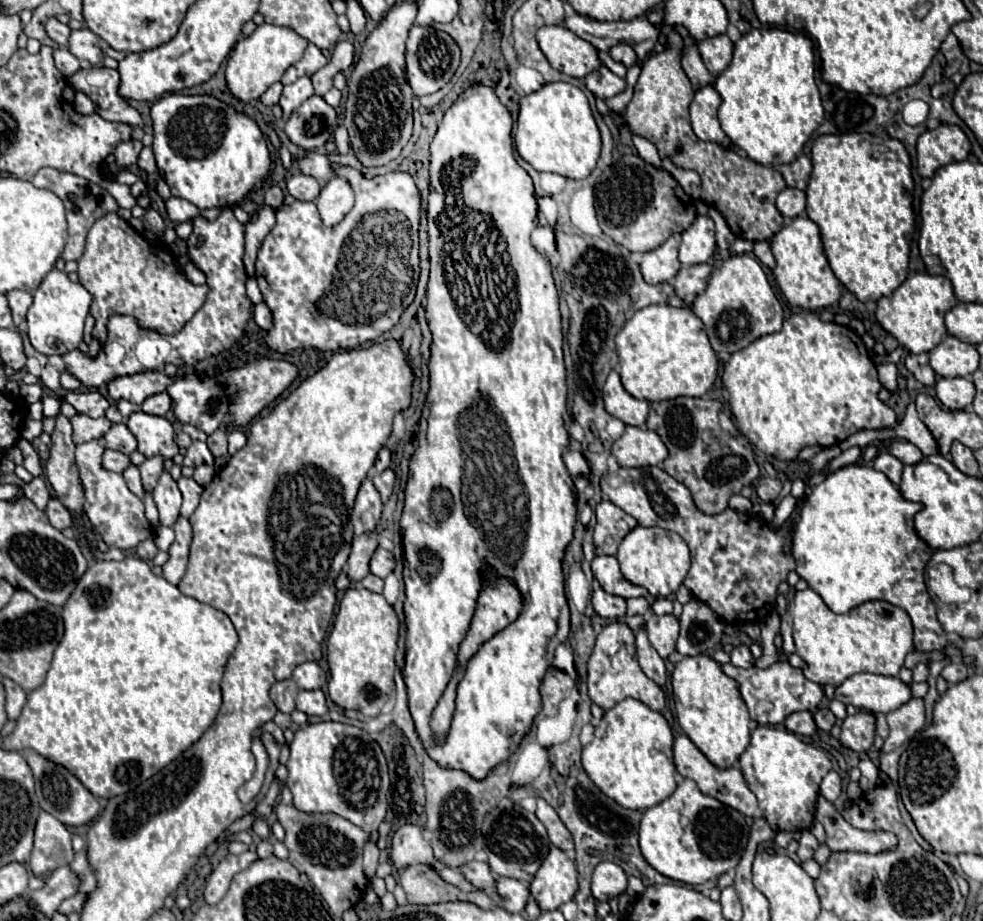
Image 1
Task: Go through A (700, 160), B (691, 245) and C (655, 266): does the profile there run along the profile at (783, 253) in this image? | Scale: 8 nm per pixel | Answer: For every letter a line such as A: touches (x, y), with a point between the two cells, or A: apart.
A: touches (777, 230)
B: apart
C: apart

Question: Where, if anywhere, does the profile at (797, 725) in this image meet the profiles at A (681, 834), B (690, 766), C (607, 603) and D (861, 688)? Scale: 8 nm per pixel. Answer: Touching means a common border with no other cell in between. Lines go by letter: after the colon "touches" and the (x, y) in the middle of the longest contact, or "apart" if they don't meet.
A: apart
B: apart
C: apart
D: apart

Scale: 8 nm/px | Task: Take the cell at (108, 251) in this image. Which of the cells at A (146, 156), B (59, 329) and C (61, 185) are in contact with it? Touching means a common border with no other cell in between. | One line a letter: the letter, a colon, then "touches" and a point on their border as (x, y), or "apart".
A: apart
B: touches (88, 292)
C: touches (90, 229)

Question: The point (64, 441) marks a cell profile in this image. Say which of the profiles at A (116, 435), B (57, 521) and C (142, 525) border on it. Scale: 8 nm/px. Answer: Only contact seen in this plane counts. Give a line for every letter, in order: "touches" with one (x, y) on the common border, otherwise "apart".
A: apart
B: touches (64, 506)
C: touches (80, 480)

